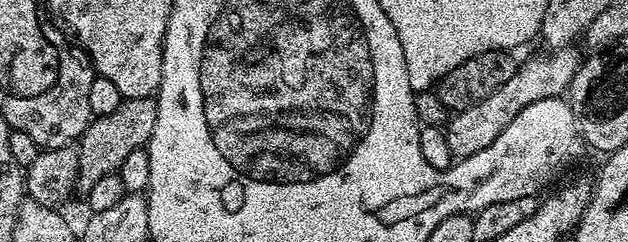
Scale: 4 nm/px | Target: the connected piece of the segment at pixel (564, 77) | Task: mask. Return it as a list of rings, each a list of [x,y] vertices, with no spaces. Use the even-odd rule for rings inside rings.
[[[552,49],[547,53],[549,55],[532,55],[525,63],[521,62],[517,66],[514,77],[506,81],[490,97],[470,105],[465,111],[455,112],[449,118],[446,124],[444,136],[450,145],[450,153],[453,160],[459,161],[466,157],[474,157],[474,153],[482,153],[486,145],[494,145],[498,133],[526,109],[526,105],[534,105],[534,101],[546,101],[555,99],[565,94],[564,90],[572,83],[572,78],[576,75],[576,66],[580,59],[575,55],[572,49]]]

